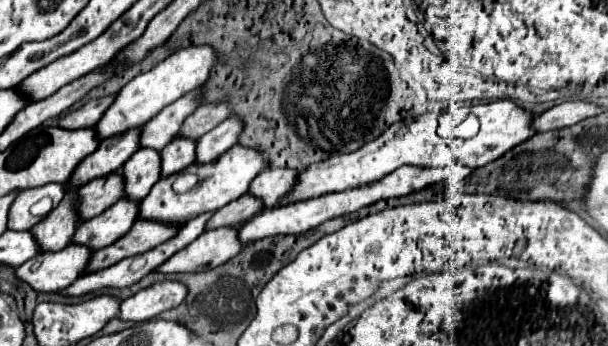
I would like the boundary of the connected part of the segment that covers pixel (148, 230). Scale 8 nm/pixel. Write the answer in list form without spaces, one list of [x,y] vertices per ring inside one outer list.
[[[135,221],[133,227],[121,239],[117,239],[113,245],[91,253],[85,273],[95,273],[95,271],[115,265],[117,261],[121,261],[125,257],[141,255],[141,253],[165,243],[177,231],[179,229],[165,229],[163,225],[153,225],[153,221]]]

